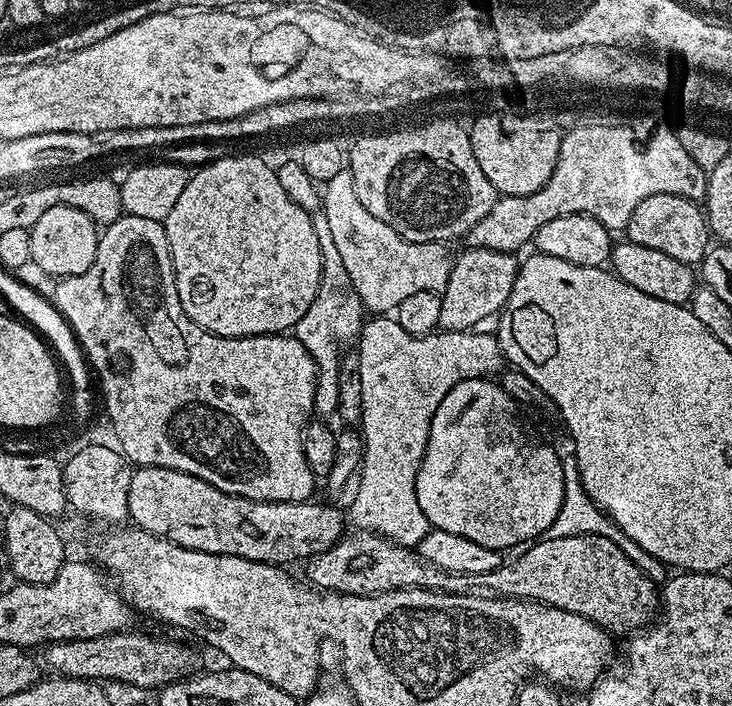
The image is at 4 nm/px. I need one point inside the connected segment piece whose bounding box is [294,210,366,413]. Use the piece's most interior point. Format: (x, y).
(331, 327)

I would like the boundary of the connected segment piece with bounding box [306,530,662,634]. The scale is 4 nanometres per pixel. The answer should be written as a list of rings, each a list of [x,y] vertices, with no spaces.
[[[352,530],[341,536],[334,546],[330,546],[330,550],[307,561],[306,568],[308,568],[309,576],[307,579],[317,589],[324,592],[341,592],[359,596],[393,592],[399,588],[429,588],[435,592],[467,593],[471,590],[476,594],[491,594],[509,600],[536,600],[539,604],[549,604],[558,610],[570,610],[570,614],[578,614],[582,618],[592,620],[609,634],[617,634],[616,632],[635,634],[649,627],[657,619],[662,596],[658,591],[658,584],[655,584],[614,541],[612,536],[591,536],[590,534],[578,534],[566,538],[540,538],[529,543],[521,551],[525,552],[517,560],[509,559],[498,570],[490,570],[490,574],[467,576],[438,570],[433,564],[428,564],[421,559],[413,549],[401,548],[400,545],[392,543],[377,532]]]

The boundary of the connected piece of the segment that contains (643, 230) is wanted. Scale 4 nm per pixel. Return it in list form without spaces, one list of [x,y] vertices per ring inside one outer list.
[[[654,194],[642,202],[630,214],[626,229],[627,239],[638,246],[650,246],[650,250],[662,250],[678,262],[699,265],[710,247],[708,217],[701,205],[685,196],[674,194]]]

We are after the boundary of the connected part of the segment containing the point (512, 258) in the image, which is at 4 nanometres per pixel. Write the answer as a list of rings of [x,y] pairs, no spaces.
[[[472,248],[470,254],[472,254],[472,284],[456,278],[445,286],[442,293],[438,322],[440,328],[446,332],[467,332],[483,325],[480,323],[490,319],[492,315],[495,317],[507,305],[514,290],[516,276],[520,273],[517,257],[511,252]]]

